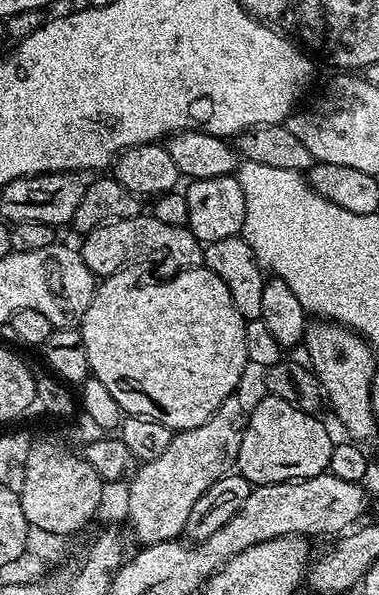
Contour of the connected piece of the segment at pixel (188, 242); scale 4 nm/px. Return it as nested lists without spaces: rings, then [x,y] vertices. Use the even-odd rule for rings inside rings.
[[[140,213],[137,217],[129,217],[112,223],[100,223],[82,236],[83,244],[78,244],[79,256],[89,265],[89,269],[96,277],[112,275],[114,271],[122,271],[124,267],[134,264],[134,259],[142,255],[151,255],[154,251],[160,251],[168,255],[179,269],[189,267],[202,267],[204,244],[193,237],[191,228],[178,227],[177,225],[165,225],[165,221],[157,221],[153,213]]]

